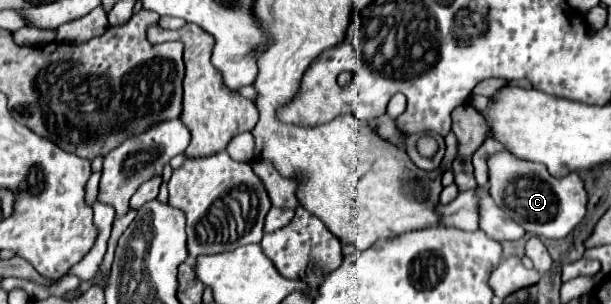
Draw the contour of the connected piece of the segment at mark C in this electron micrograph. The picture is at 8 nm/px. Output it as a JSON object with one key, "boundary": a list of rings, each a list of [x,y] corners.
{"boundary":[[[512,153],[492,155],[488,159],[488,167],[492,199],[500,209],[506,209],[506,213],[530,235],[564,239],[588,211],[588,195],[578,173],[568,173],[566,177],[556,179],[548,173],[548,169],[544,169],[544,165],[518,159]]]}

